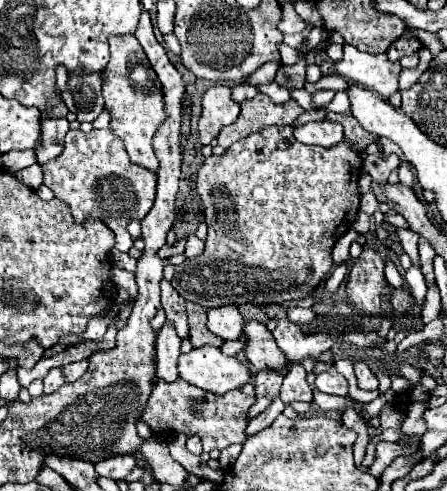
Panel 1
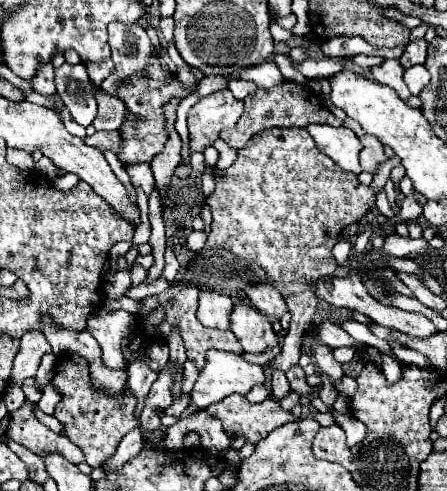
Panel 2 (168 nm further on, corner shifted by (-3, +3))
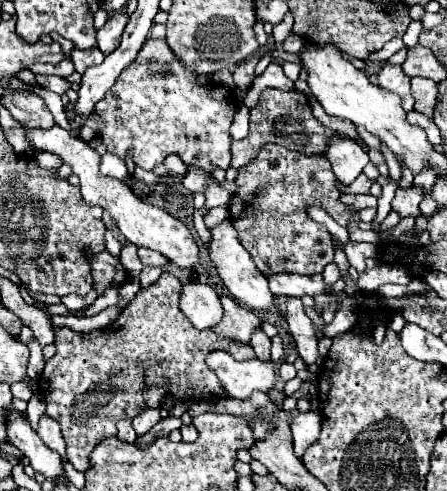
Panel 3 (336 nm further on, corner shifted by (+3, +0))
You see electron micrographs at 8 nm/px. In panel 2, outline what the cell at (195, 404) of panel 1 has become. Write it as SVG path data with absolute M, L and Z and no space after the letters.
M232 395L206 407L206 413L220 419L228 437L246 437L250 443L264 439L272 429L298 421L290 411L284 411L278 403L266 399L262 403L248 403L246 397Z

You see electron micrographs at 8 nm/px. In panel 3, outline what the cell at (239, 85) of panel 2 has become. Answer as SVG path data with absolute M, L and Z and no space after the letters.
M262 54L258 56L252 56L250 60L246 60L246 64L240 64L236 70L234 70L234 84L236 84L236 90L238 92L246 92L254 80L254 66L258 64L258 60L262 58Z

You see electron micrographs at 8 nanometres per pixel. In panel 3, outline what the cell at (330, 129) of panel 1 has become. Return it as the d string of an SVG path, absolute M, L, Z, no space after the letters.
M332 136L328 140L324 156L330 160L336 178L346 186L352 184L368 164L368 154L362 150L362 146L350 138L340 136Z

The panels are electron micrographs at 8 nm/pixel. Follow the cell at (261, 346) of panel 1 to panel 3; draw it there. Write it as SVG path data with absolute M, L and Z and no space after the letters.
M222 296L222 308L224 308L224 316L216 324L214 332L234 342L248 344L252 334L260 328L262 320L248 308L242 308L240 304L236 304L230 296Z

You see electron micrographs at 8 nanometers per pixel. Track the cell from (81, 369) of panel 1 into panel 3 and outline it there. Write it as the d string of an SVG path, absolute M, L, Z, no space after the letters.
M164 274L148 288L142 288L134 300L120 312L118 320L102 330L94 330L90 334L78 334L66 326L56 326L56 354L46 362L46 368L40 378L42 386L42 400L46 402L46 414L52 416L60 428L62 436L66 440L66 454L68 462L80 470L86 472L90 468L90 452L110 436L116 436L116 422L118 420L132 420L138 410L146 406L160 406L160 400L166 392L170 392L174 398L186 402L194 400L220 400L222 388L218 384L218 378L210 368L206 368L206 354L214 350L224 350L232 354L236 360L252 360L254 350L250 344L234 344L232 340L226 340L222 336L216 336L214 332L202 332L196 330L190 320L180 310L180 296L182 296L182 282L174 274Z

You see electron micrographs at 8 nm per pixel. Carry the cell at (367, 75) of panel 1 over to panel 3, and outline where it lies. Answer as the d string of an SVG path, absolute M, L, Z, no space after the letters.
M384 64L384 68L378 72L378 86L386 88L402 98L402 108L408 112L414 108L414 98L408 88L408 76L402 72L402 66Z

